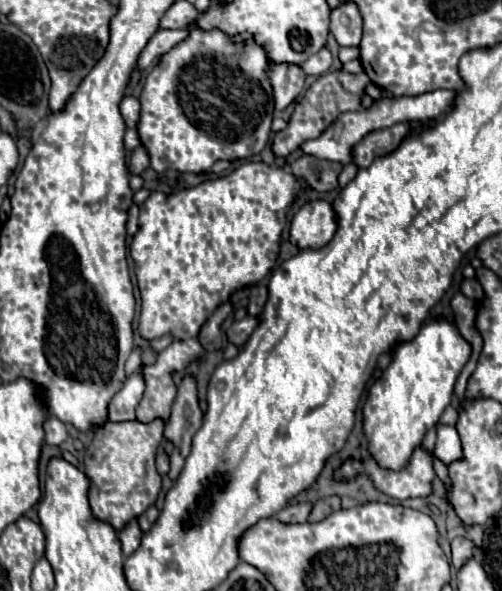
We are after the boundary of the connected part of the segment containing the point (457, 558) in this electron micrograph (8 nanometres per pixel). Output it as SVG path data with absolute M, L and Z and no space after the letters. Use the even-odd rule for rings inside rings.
M454 538L452 540L452 564L456 566L456 568L460 568L468 558L472 558L472 542L470 542L470 548L468 548L468 542L470 540L466 540L466 538Z

